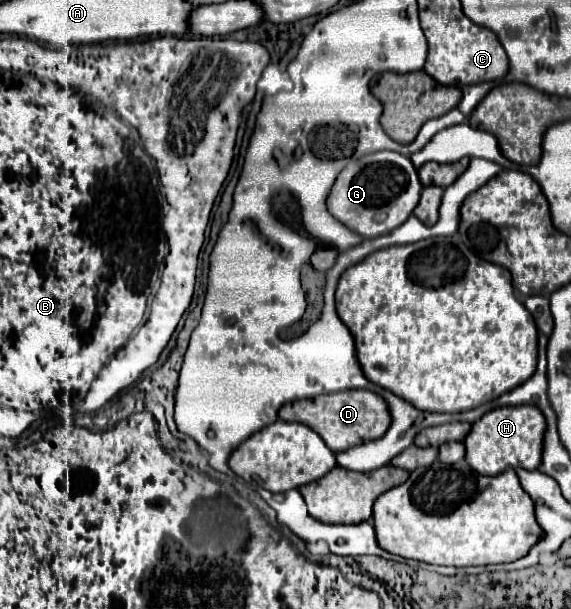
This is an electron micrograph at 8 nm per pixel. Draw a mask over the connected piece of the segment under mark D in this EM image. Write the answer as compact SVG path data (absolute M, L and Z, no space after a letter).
M343 390L335 394L321 394L315 398L293 400L279 410L279 418L285 422L307 424L309 428L319 432L319 436L333 452L341 452L351 446L381 438L391 424L391 412L387 402L369 390Z

